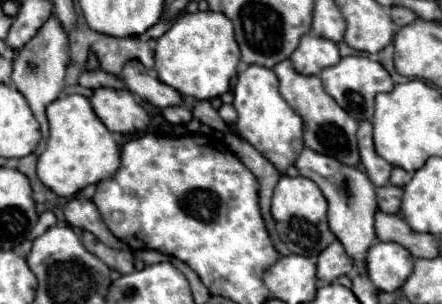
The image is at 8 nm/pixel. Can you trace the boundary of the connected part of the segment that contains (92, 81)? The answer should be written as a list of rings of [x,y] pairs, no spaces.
[[[92,70],[92,72],[80,72],[78,76],[78,84],[84,88],[102,88],[102,86],[110,86],[110,88],[124,88],[122,80],[106,74],[104,70]]]

